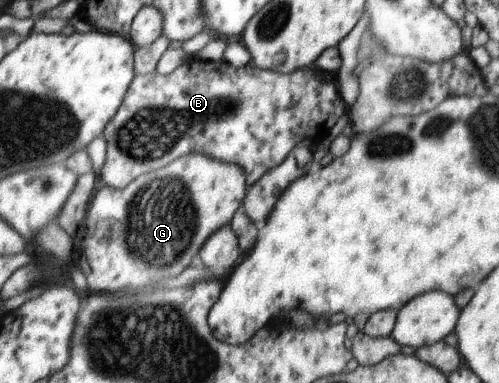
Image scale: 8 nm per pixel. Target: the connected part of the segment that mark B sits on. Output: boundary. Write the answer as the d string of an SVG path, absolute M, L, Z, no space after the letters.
M189 60L169 75L156 70L153 74L135 76L119 116L107 124L105 138L109 142L109 156L105 168L99 172L100 184L116 189L127 188L135 176L165 168L189 152L201 152L227 164L241 166L250 187L283 164L305 138L317 142L339 122L341 116L348 117L347 104L337 86L319 75L319 70L309 68L293 74L279 74L258 68L252 61L235 68L229 62Z

